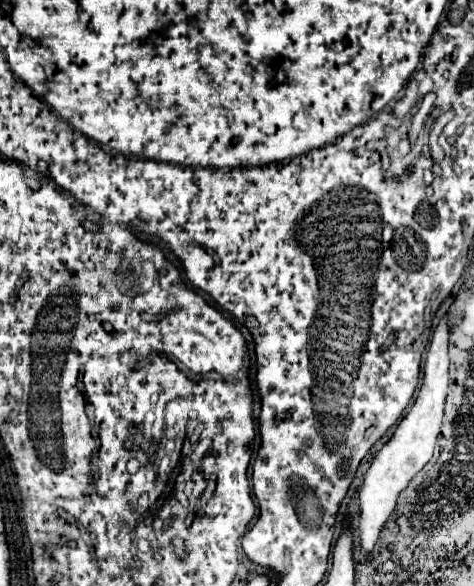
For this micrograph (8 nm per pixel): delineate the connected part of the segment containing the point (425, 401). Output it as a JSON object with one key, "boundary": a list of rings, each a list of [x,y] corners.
{"boundary":[[[445,314],[441,318],[441,322],[437,324],[435,332],[433,332],[433,338],[431,338],[431,344],[429,344],[429,350],[427,350],[427,358],[425,358],[425,368],[423,368],[423,384],[419,388],[415,404],[407,412],[407,416],[399,422],[399,426],[395,428],[391,440],[375,454],[375,458],[371,462],[371,468],[365,474],[365,482],[363,482],[361,492],[359,492],[359,498],[361,498],[359,536],[361,536],[361,554],[363,556],[367,556],[373,550],[385,520],[389,518],[389,514],[395,508],[399,492],[403,488],[407,488],[409,480],[433,456],[437,434],[439,434],[439,428],[441,428],[439,422],[443,420],[443,406],[445,406],[445,398],[447,398],[449,330],[451,330],[451,316]]]}

